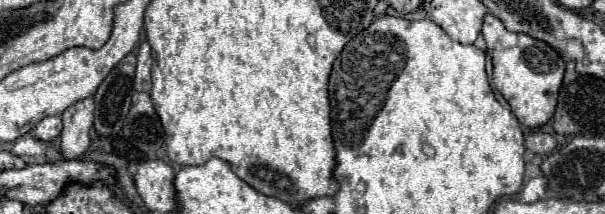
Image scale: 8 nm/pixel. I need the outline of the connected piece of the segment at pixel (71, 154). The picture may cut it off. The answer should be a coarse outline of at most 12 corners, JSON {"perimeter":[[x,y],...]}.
{"perimeter":[[93,98],[63,114],[61,154],[75,160],[88,151]]}

